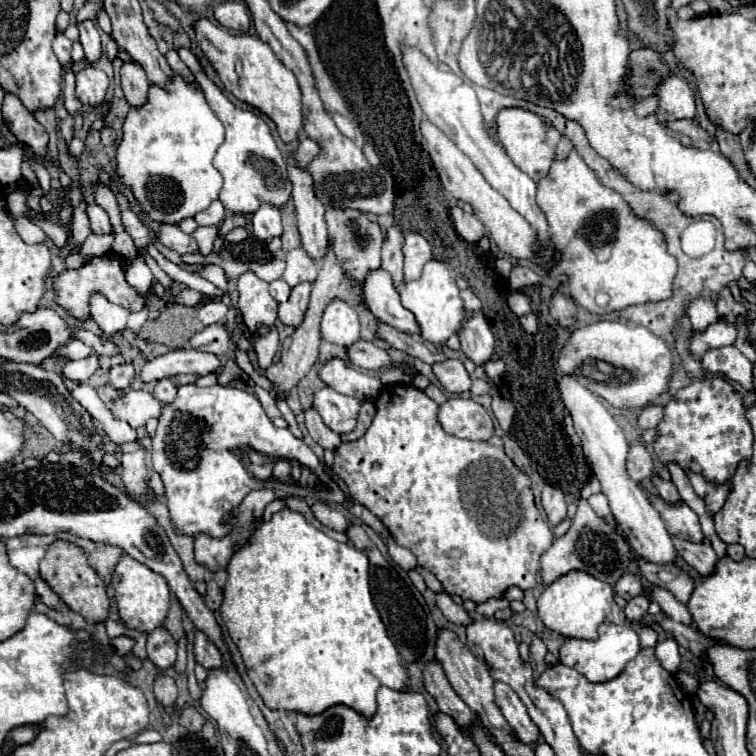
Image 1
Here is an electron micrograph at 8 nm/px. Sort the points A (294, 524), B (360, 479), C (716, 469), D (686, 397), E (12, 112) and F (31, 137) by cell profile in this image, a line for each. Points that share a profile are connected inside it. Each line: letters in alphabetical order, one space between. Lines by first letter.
A
B
C D
E F

